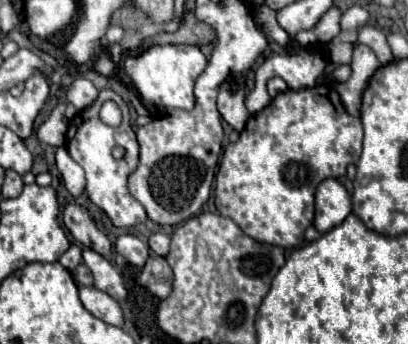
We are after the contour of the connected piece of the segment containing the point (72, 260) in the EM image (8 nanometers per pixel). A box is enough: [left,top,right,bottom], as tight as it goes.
[59,244,81,272]

